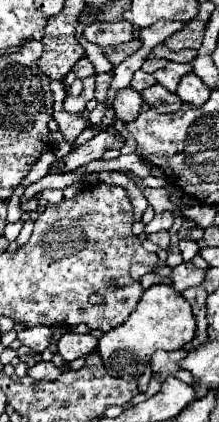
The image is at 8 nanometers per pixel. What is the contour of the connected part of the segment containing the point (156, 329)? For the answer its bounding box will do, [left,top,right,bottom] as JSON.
[97,285,197,377]

